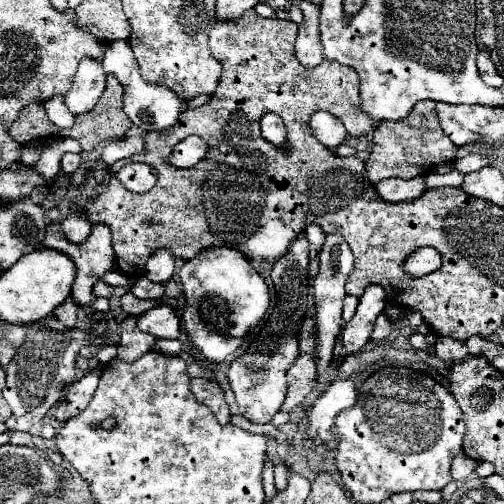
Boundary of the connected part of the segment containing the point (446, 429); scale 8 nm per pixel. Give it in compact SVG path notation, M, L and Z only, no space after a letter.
M386 367L368 377L360 387L356 405L336 417L336 429L340 435L336 453L338 471L356 503L380 503L400 491L444 489L452 481L450 463L462 451L462 437L466 433L452 393L432 377L406 367Z

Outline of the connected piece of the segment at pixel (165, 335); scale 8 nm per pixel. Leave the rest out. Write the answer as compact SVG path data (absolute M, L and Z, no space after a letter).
M158 305L138 319L138 329L150 333L156 339L178 339L180 337L180 319L168 305Z

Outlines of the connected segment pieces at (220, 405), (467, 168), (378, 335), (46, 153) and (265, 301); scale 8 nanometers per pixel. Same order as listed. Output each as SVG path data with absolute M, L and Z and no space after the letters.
M192 379L192 393L196 395L196 399L200 403L204 403L212 409L218 423L228 423L230 421L230 409L228 409L228 403L224 403L224 391L222 391L220 383Z
M466 155L466 157L458 159L458 161L454 161L452 163L452 169L456 169L462 175L468 175L468 173L480 169L480 167L486 167L488 163L490 163L488 157L482 157L482 155Z
M384 313L376 319L376 323L374 323L374 331L372 331L372 339L382 339L382 337L386 337L386 335L390 335L392 331L396 329L396 321L392 323Z
M59 137L42 151L40 161L36 165L32 165L32 167L42 177L46 177L50 183L54 183L54 179L60 173L60 161L62 161L64 153L80 153L80 151L82 151L82 147L80 147L80 143L76 139Z
M208 247L200 251L182 265L178 277L186 297L184 329L194 347L214 363L230 357L242 345L242 337L258 325L270 305L266 281L240 251L230 247Z

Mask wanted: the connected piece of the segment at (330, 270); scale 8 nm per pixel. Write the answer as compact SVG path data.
M340 233L334 235L326 235L326 241L322 245L320 251L320 271L314 279L314 301L316 301L316 367L318 367L318 381L322 383L328 377L328 365L332 359L332 351L334 351L334 341L340 333L342 327L342 303L344 303L344 283L350 275L354 267L354 257L352 251L348 247L348 243L344 241L344 237Z

